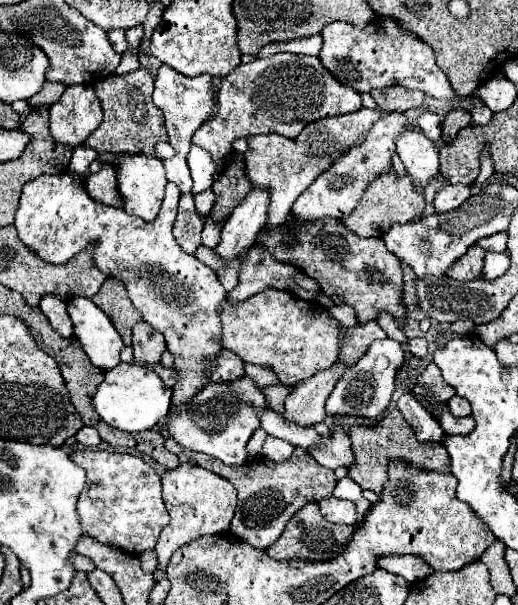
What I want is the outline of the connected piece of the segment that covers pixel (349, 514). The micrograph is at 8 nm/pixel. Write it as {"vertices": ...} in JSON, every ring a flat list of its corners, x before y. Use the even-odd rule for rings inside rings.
{"vertices":[[324,498,318,502,320,512,326,520,338,522,338,524,354,524,356,520,356,506,348,500,338,498]]}

